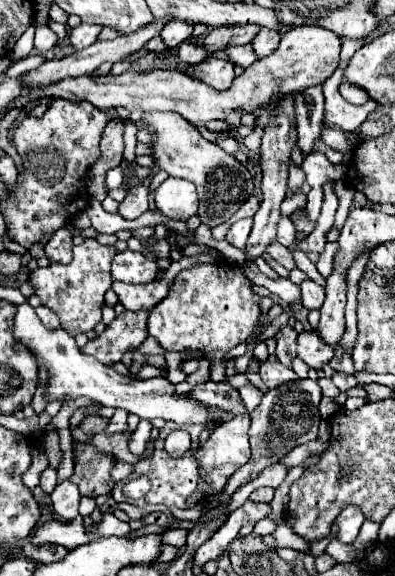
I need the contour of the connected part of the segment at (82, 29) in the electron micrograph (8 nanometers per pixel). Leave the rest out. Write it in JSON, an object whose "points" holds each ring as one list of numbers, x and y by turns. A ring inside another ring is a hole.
{"points":[[76,26,76,28,72,28,72,32,68,34,68,40,70,40,70,44,72,44,76,50,88,48,92,42,96,42,100,30,102,30,100,26]]}

